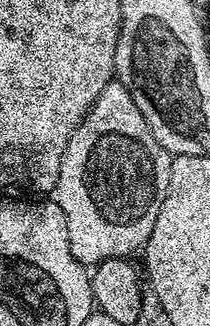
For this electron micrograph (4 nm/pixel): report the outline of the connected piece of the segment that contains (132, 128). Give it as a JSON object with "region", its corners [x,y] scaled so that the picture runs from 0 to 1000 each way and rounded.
{"region":[[[519,252],[510,270],[471,282],[443,328],[405,347],[405,365],[357,393],[300,466],[300,503],[281,503],[262,617],[281,638],[300,638],[300,663],[319,663],[338,785],[357,785],[390,816],[438,822],[490,798],[614,791],[648,767],[657,776],[738,699],[810,540],[814,475],[710,402],[681,344],[662,344],[643,307],[624,307],[624,282],[605,282],[576,252]]]}

